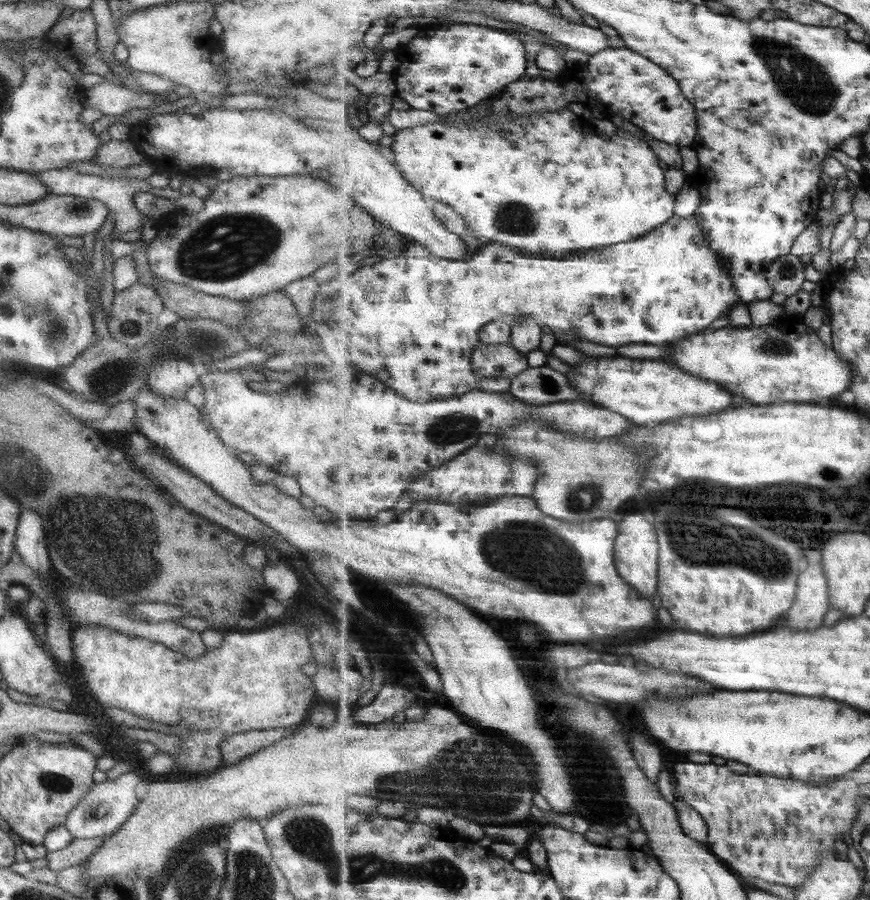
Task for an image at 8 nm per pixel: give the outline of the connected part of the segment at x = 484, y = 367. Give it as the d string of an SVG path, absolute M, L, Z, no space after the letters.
M480 343L474 351L473 367L481 378L502 376L514 378L530 368L528 355L522 354L514 345Z

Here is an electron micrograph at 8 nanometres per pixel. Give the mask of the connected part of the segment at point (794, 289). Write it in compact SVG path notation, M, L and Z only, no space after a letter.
M791 253L776 259L768 273L775 292L780 292L788 297L798 294L806 282L806 266L801 256Z

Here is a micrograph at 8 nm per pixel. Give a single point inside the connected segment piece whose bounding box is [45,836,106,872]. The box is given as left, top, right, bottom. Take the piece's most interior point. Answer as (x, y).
(78, 850)

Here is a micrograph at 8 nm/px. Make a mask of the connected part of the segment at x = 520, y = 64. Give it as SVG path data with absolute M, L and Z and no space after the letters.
M443 23L437 27L424 27L421 29L420 34L416 35L407 45L401 47L399 53L401 58L400 64L402 64L402 66L398 68L394 75L399 89L398 96L407 100L413 109L432 110L432 112L436 112L436 114L440 114L440 116L456 114L456 112L474 108L474 106L478 106L477 104L480 104L483 100L490 99L495 95L500 95L508 86L526 78L529 70L528 52L526 52L526 46L524 46L524 42L522 42L520 38L512 36L508 31L478 24Z

